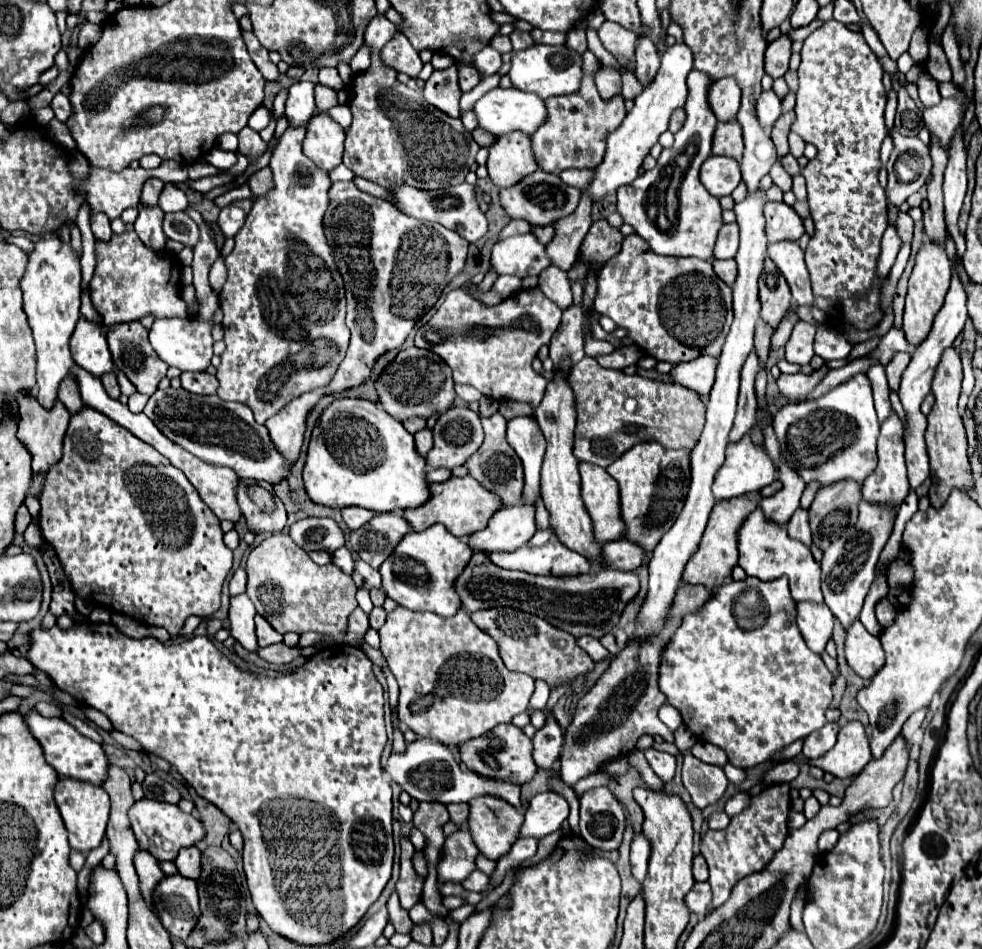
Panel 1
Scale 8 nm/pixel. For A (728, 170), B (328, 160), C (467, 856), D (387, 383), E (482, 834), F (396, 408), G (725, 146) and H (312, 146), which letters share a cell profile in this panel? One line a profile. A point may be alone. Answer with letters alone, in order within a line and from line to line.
A
B H
C
D F
E
G

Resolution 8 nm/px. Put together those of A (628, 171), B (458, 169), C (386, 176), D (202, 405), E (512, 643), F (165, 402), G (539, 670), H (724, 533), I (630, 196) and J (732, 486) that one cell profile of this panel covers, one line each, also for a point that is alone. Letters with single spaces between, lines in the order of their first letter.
A
B C
D F
E G
H
I
J

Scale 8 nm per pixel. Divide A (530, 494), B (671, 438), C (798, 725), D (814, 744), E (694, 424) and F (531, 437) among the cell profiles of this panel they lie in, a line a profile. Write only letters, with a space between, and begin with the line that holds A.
A F
B E
C
D

